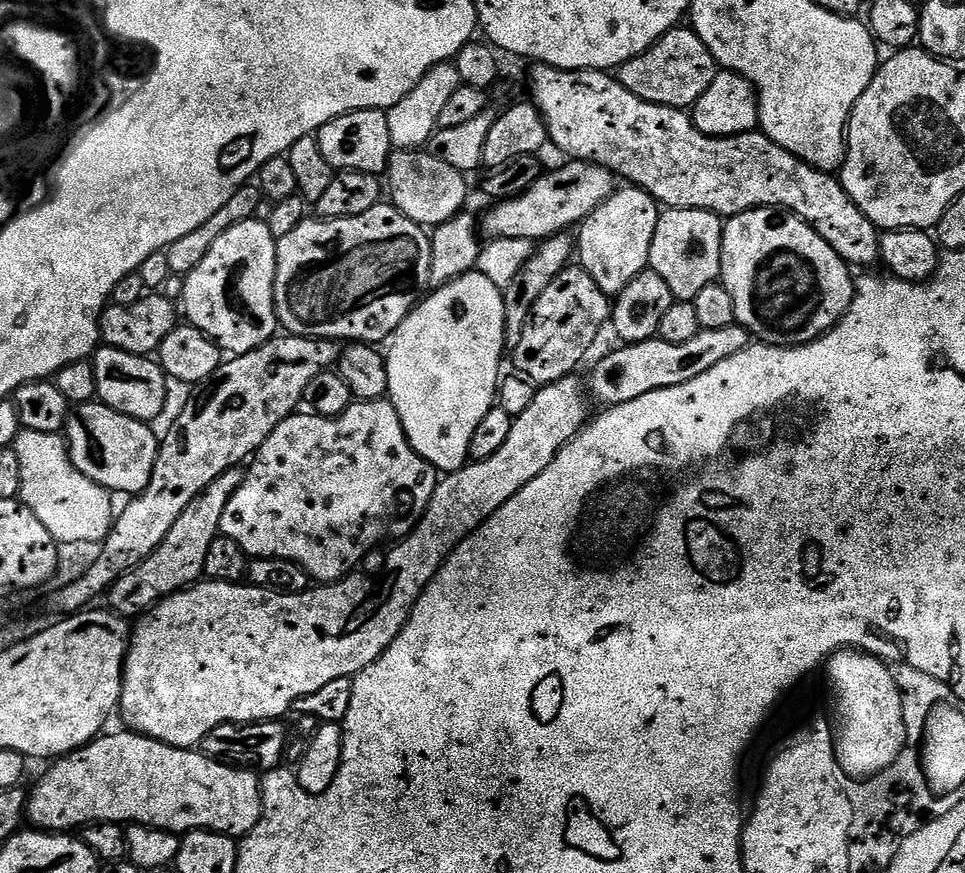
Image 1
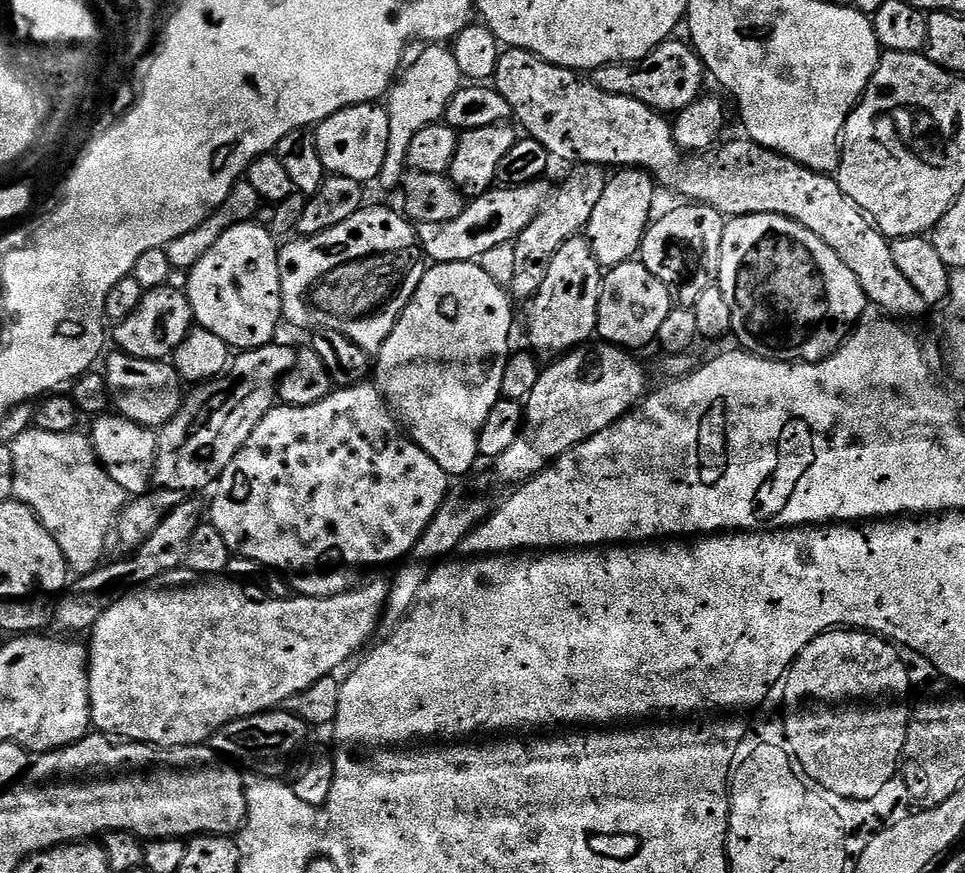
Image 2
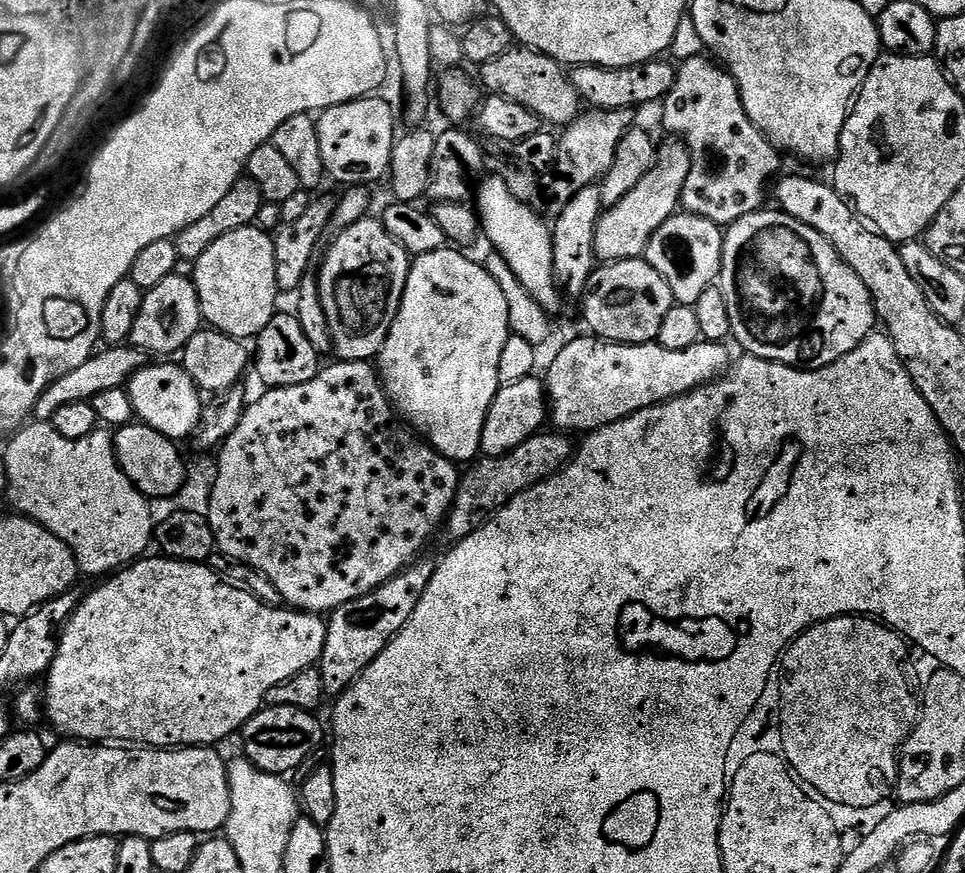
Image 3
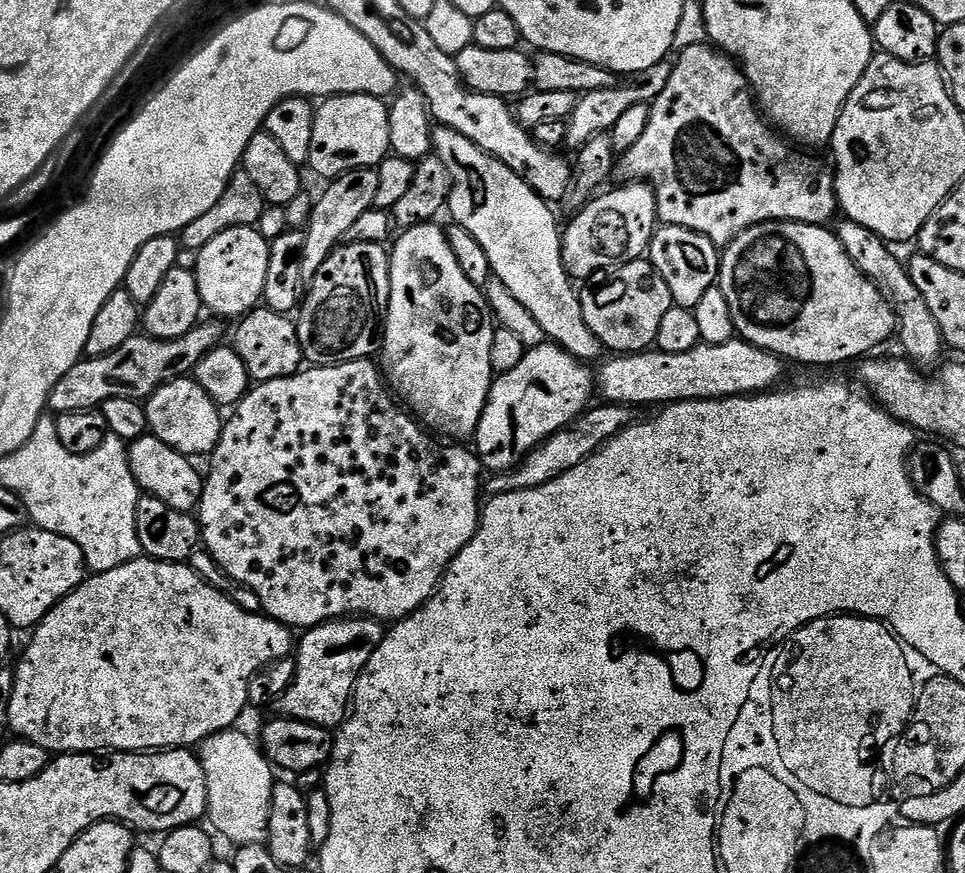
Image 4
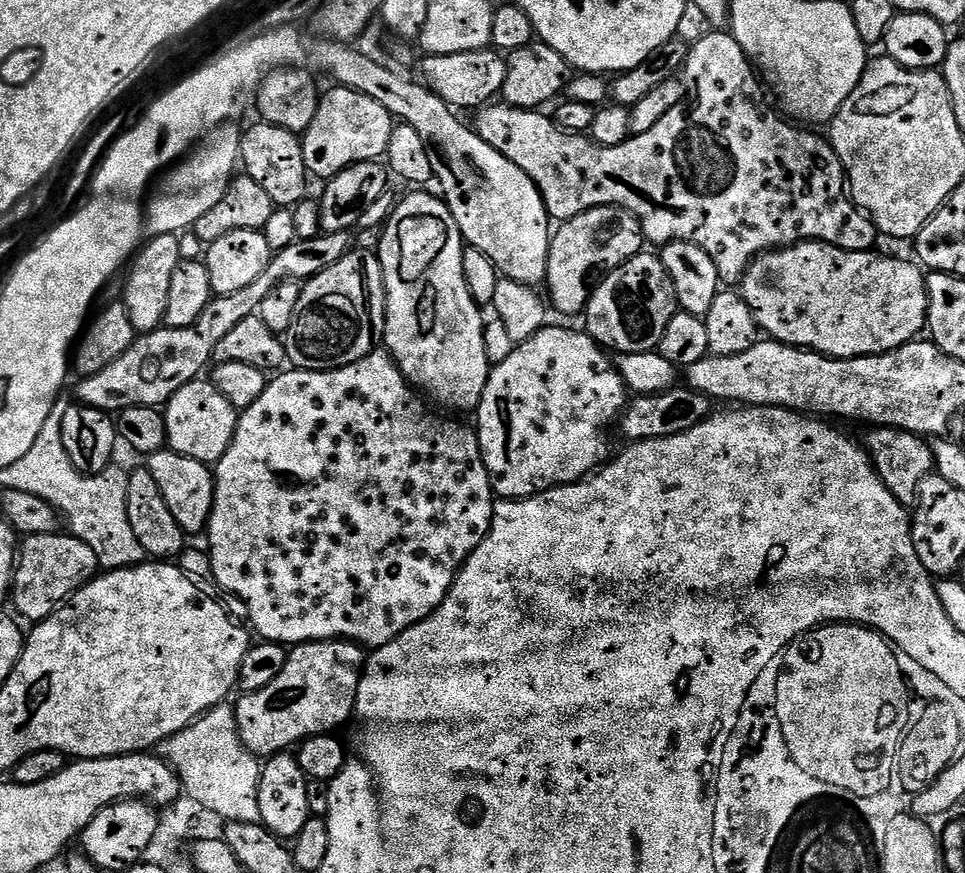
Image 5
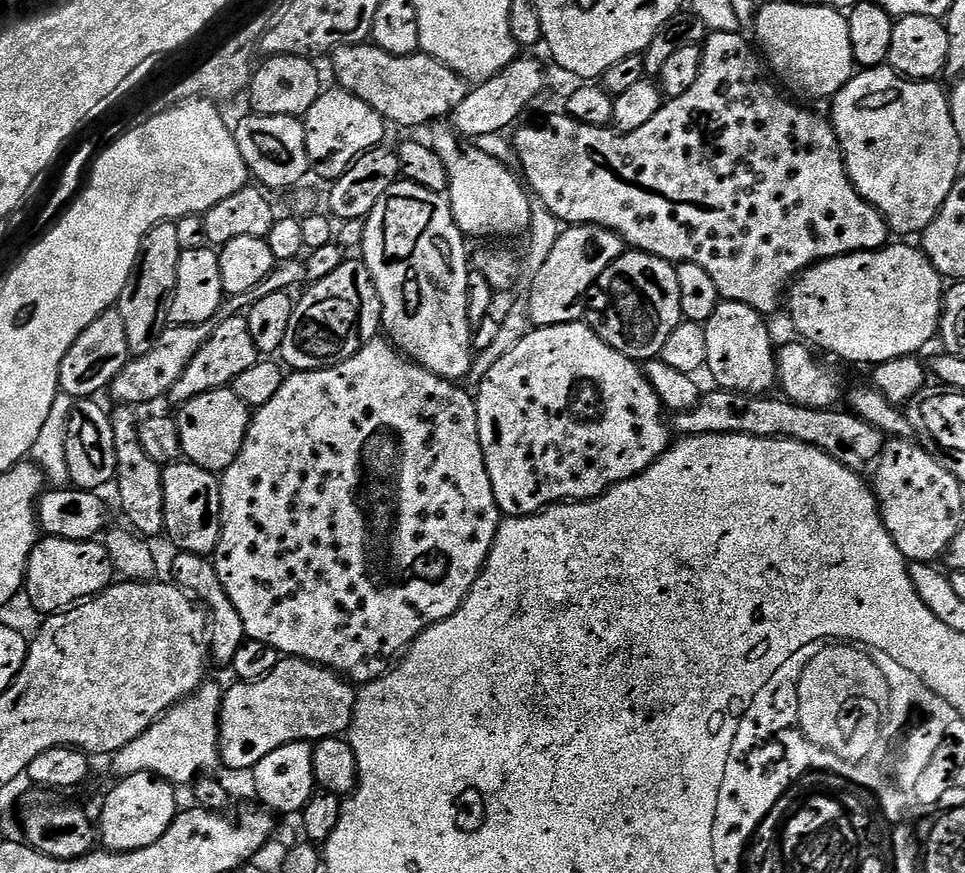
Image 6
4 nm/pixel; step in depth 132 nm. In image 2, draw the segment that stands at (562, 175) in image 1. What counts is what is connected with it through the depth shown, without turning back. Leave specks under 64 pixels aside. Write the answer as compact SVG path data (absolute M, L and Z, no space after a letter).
M543 179L532 184L519 186L496 186L491 192L469 199L458 218L450 218L450 222L426 222L420 224L418 235L420 245L424 247L424 255L432 264L449 264L450 262L479 261L486 250L494 250L494 246L512 244L517 236L536 220L536 216L544 209L550 199L550 188L544 185Z

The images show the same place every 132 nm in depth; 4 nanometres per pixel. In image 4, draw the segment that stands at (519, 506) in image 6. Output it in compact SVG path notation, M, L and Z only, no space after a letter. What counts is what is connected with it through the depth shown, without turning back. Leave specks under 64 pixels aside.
M545 342L527 349L514 370L496 376L474 437L481 465L489 473L507 474L545 440L583 416L593 403L592 392L594 396L594 372L588 368L559 344Z

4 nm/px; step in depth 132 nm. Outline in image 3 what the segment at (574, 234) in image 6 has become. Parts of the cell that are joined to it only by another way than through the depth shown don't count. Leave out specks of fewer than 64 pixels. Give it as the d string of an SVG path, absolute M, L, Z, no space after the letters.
M683 142L672 143L676 144L668 144L665 148L663 145L659 149L654 166L646 174L646 178L642 178L642 182L638 182L638 186L634 186L634 190L630 194L626 194L626 198L622 198L622 202L611 205L601 215L595 232L595 254L599 261L615 262L617 260L635 260L643 257L648 251L648 243L652 235L669 218L677 215L678 209L682 204L682 193L688 181L692 159L688 154L687 146Z

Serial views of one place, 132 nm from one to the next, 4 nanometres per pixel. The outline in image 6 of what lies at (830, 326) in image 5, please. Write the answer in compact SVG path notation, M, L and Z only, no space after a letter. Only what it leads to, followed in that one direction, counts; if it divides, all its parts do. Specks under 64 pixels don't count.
M908 242L889 243L883 248L877 248L875 252L852 252L849 256L836 256L833 260L821 260L819 264L812 265L806 271L796 277L794 283L786 293L786 312L792 315L792 324L801 332L803 339L807 341L813 349L821 350L825 348L828 352L833 352L840 360L849 360L852 364L885 364L891 360L897 360L903 356L915 357L919 348L927 346L931 340L937 339L940 331L940 313L944 310L944 293L946 291L945 281L940 272L935 268L927 256L919 247L911 248Z

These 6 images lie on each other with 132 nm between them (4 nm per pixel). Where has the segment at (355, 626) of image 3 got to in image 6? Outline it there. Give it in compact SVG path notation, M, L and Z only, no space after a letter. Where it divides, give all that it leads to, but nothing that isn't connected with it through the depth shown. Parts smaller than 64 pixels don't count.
M282 658L278 662L278 666L274 666L274 670L270 670L270 674L266 674L266 678L262 678L261 680L249 680L247 682L236 682L233 683L233 688L230 687L224 693L224 700L220 704L220 764L223 767L228 767L232 772L244 772L247 773L249 770L256 767L258 762L262 762L262 758L266 758L266 754L270 754L273 750L278 750L278 746L286 746L290 742L294 742L295 740L307 740L309 742L315 742L317 740L325 740L327 736L340 736L341 734L347 733L348 728L352 724L352 715L354 714L354 706L356 705L356 693L357 689L353 687L349 681L345 680L343 676L335 673L330 668L324 668L320 664L311 664L309 660L297 660L295 658Z

